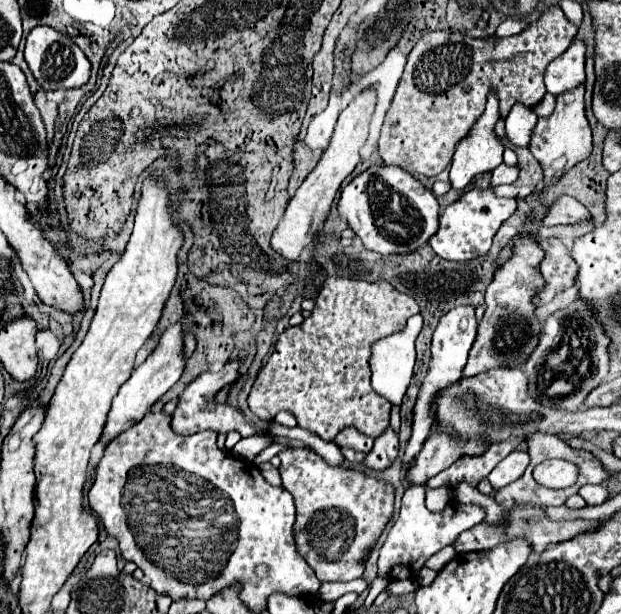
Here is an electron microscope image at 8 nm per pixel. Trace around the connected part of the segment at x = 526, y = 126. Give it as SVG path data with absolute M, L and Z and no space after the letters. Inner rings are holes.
M516 101L512 111L510 111L510 115L506 117L506 135L510 137L510 141L514 145L528 147L528 133L532 131L536 119L538 117L530 107L526 107L520 101Z

